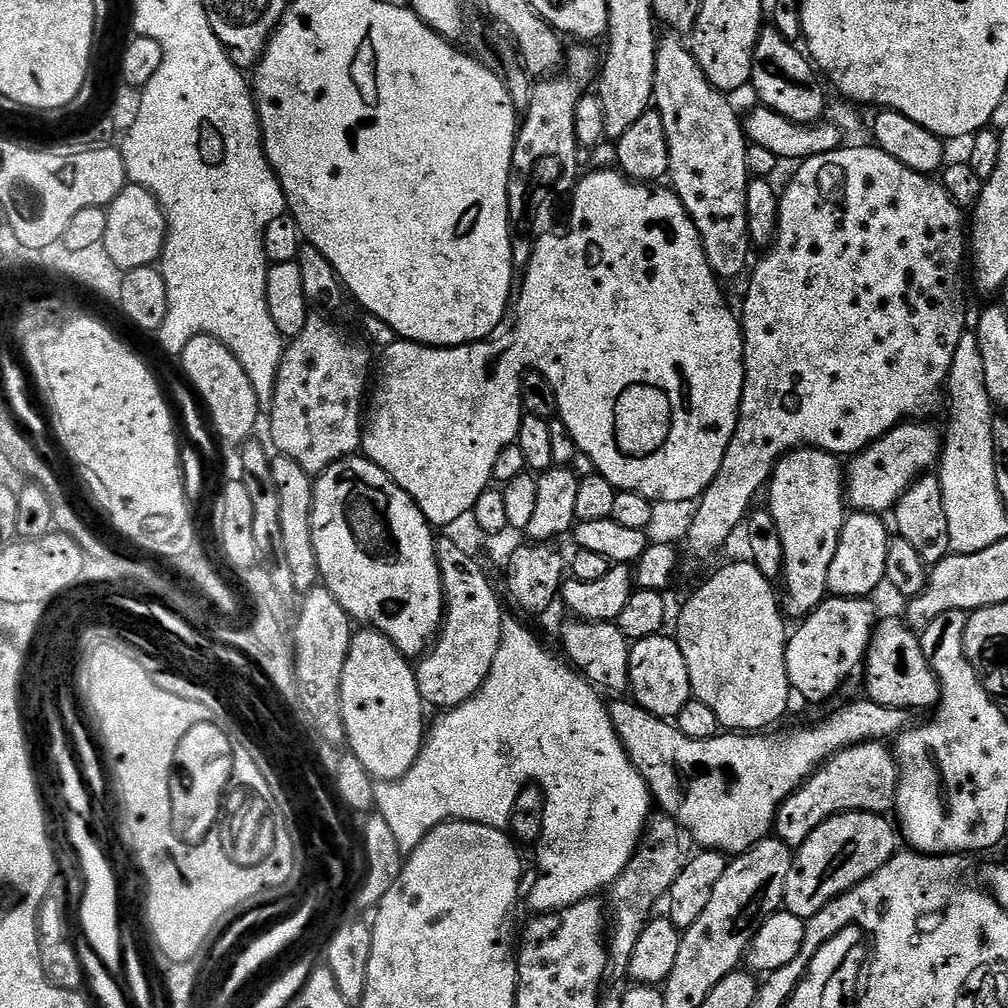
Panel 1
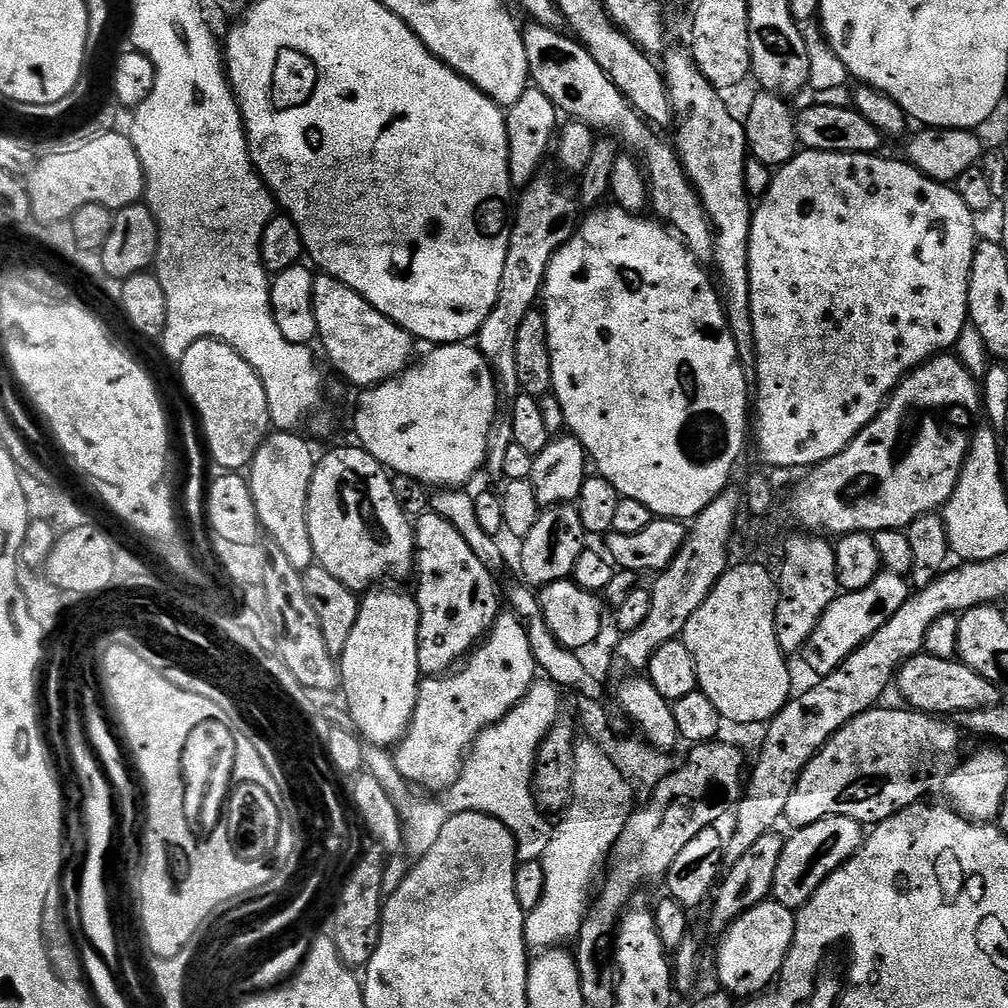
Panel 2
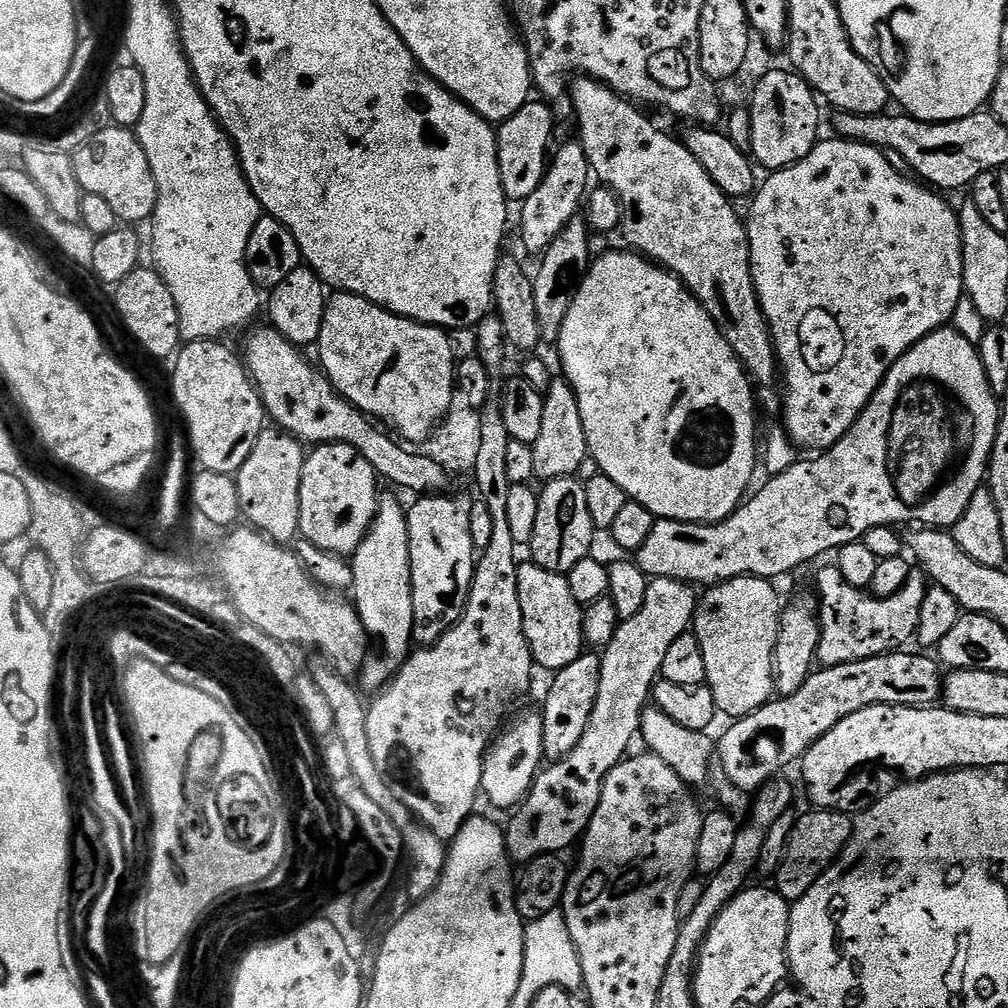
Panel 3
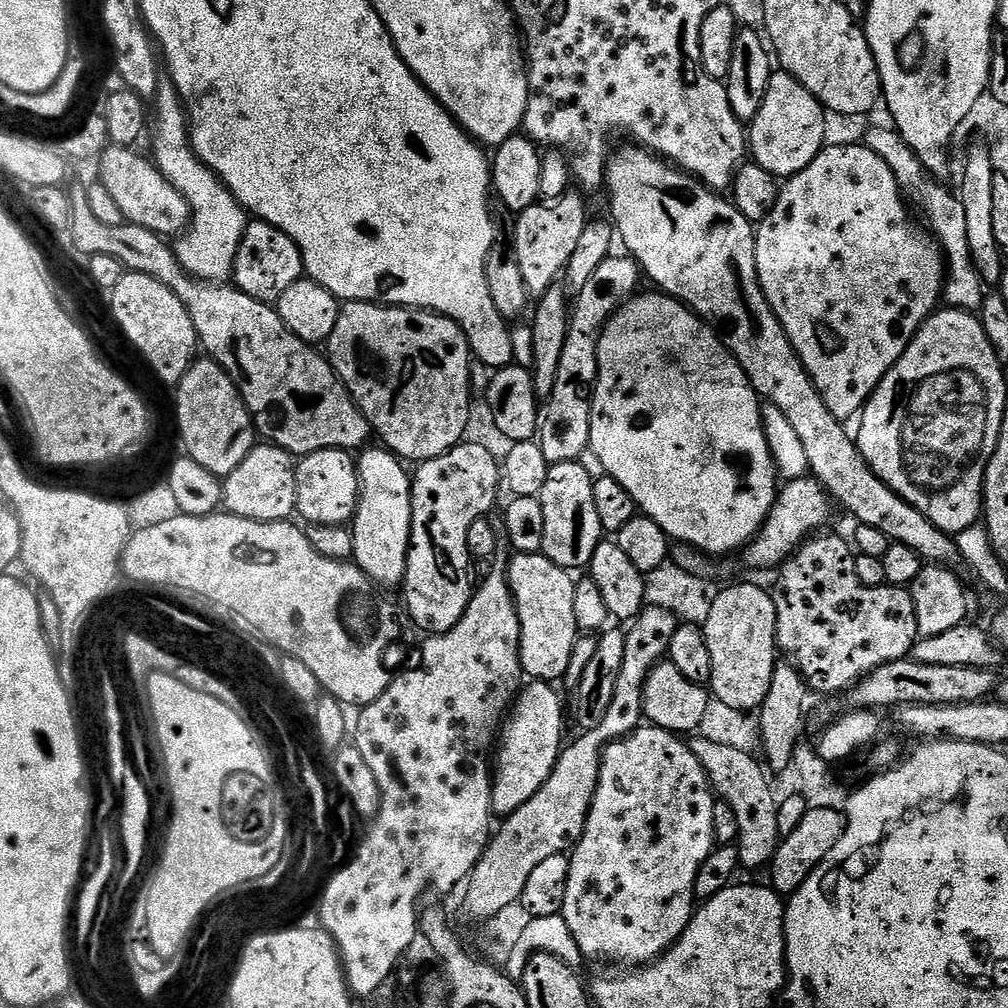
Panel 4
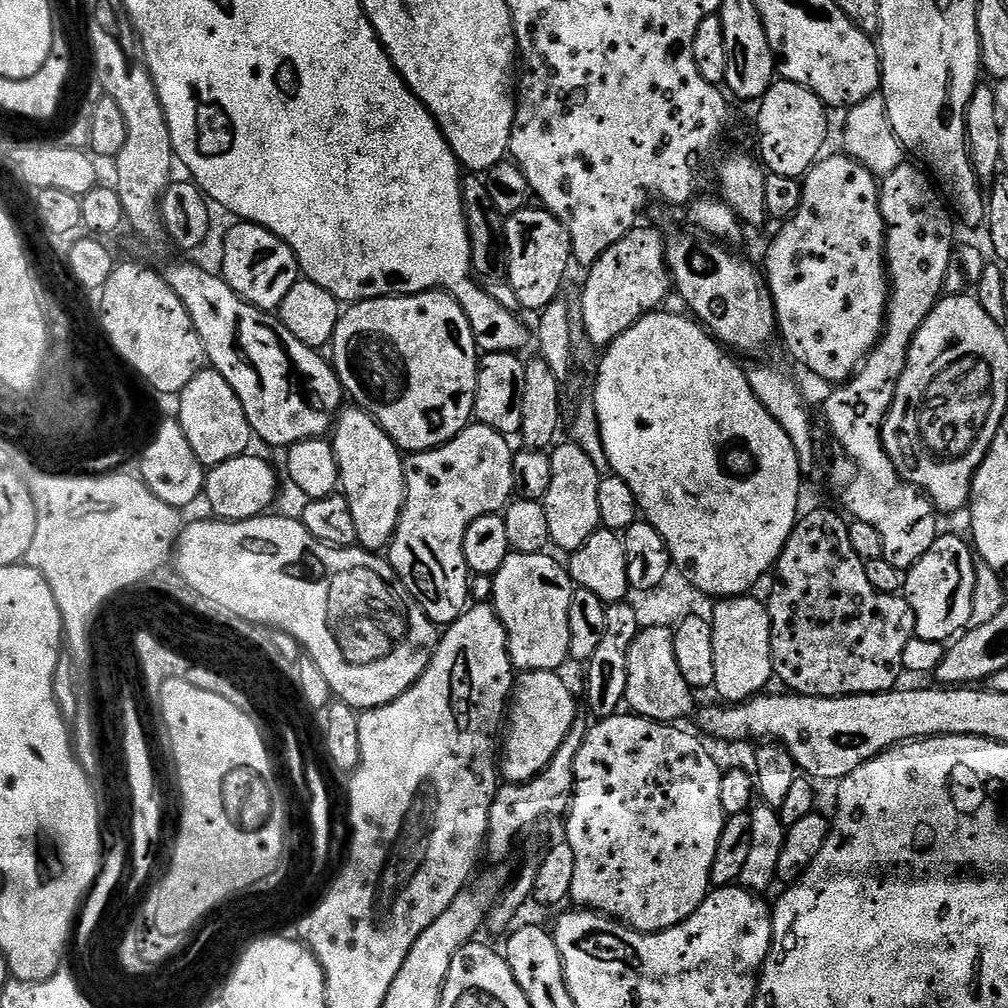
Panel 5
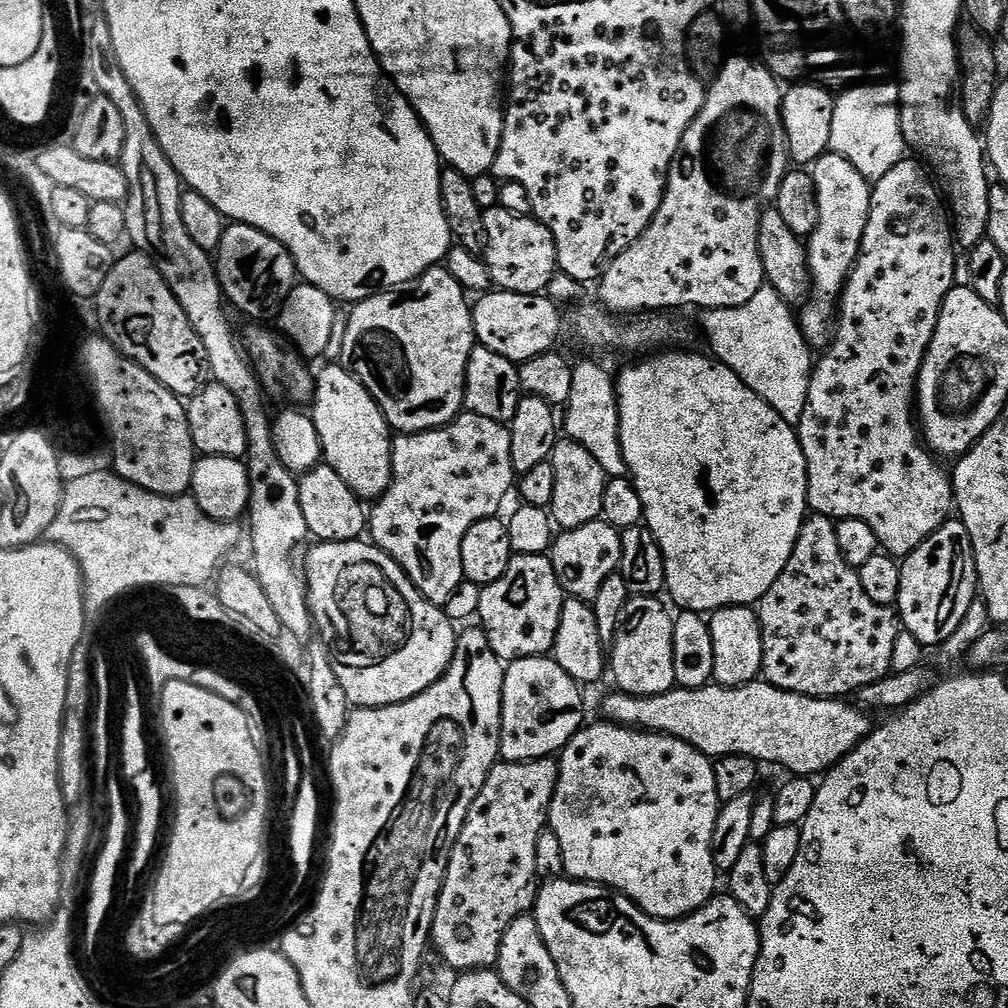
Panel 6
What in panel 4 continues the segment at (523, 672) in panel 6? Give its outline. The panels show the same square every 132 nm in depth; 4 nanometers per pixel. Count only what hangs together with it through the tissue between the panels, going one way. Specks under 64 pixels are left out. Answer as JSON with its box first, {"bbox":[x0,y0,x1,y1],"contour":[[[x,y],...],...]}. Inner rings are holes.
{"bbox":[492,682,566,818],"contour":[[[548,682],[525,683],[503,721],[492,777],[492,811],[497,817],[506,818],[518,806],[530,802],[550,778],[561,754],[566,708],[560,705],[560,696],[552,688]]]}

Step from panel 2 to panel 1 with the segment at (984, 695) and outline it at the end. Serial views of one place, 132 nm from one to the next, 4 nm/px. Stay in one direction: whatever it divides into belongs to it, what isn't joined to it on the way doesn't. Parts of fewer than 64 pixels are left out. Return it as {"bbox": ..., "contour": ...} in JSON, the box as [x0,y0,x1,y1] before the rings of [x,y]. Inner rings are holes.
{"bbox":[862,619,940,709],"contour":[[[881,619],[876,625],[876,631],[872,634],[872,641],[868,644],[868,655],[865,656],[862,665],[864,672],[864,688],[867,699],[878,702],[887,708],[916,708],[935,709],[940,703],[940,679],[934,674],[928,655],[922,650],[920,636],[908,627],[903,619]]]}

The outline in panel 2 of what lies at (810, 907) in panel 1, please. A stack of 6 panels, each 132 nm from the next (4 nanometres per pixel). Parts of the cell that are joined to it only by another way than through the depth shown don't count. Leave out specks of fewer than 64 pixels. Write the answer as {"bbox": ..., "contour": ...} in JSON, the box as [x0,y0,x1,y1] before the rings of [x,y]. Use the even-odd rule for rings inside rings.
{"bbox":[772,816,866,910],"contour":[[[827,816],[791,833],[774,878],[772,896],[782,906],[799,910],[812,898],[828,876],[848,863],[866,843],[866,828],[845,816]]]}

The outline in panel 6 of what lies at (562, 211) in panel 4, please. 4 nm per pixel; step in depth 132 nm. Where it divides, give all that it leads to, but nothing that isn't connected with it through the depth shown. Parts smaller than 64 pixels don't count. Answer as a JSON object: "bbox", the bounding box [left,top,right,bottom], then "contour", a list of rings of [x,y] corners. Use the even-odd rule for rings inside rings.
{"bbox":[484,206,556,294],"contour":[[[497,206],[485,211],[484,225],[488,235],[486,263],[492,283],[497,289],[518,294],[540,294],[545,291],[550,278],[556,275],[556,239],[541,221],[531,214],[519,216],[505,206]]]}

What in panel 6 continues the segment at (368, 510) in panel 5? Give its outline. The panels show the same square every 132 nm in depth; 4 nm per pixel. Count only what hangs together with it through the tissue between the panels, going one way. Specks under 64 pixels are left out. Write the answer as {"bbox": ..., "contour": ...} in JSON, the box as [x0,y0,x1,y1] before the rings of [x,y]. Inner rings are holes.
{"bbox":[310,364,394,502],"contour":[[[332,364],[318,372],[314,393],[316,409],[311,409],[310,415],[324,447],[323,463],[329,464],[361,501],[375,502],[392,481],[394,432],[370,390],[362,386],[351,367],[341,364]]]}

